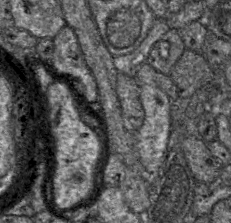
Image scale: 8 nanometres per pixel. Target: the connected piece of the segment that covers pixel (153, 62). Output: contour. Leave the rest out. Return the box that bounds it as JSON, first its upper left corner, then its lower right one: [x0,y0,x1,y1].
[146,29,186,75]

